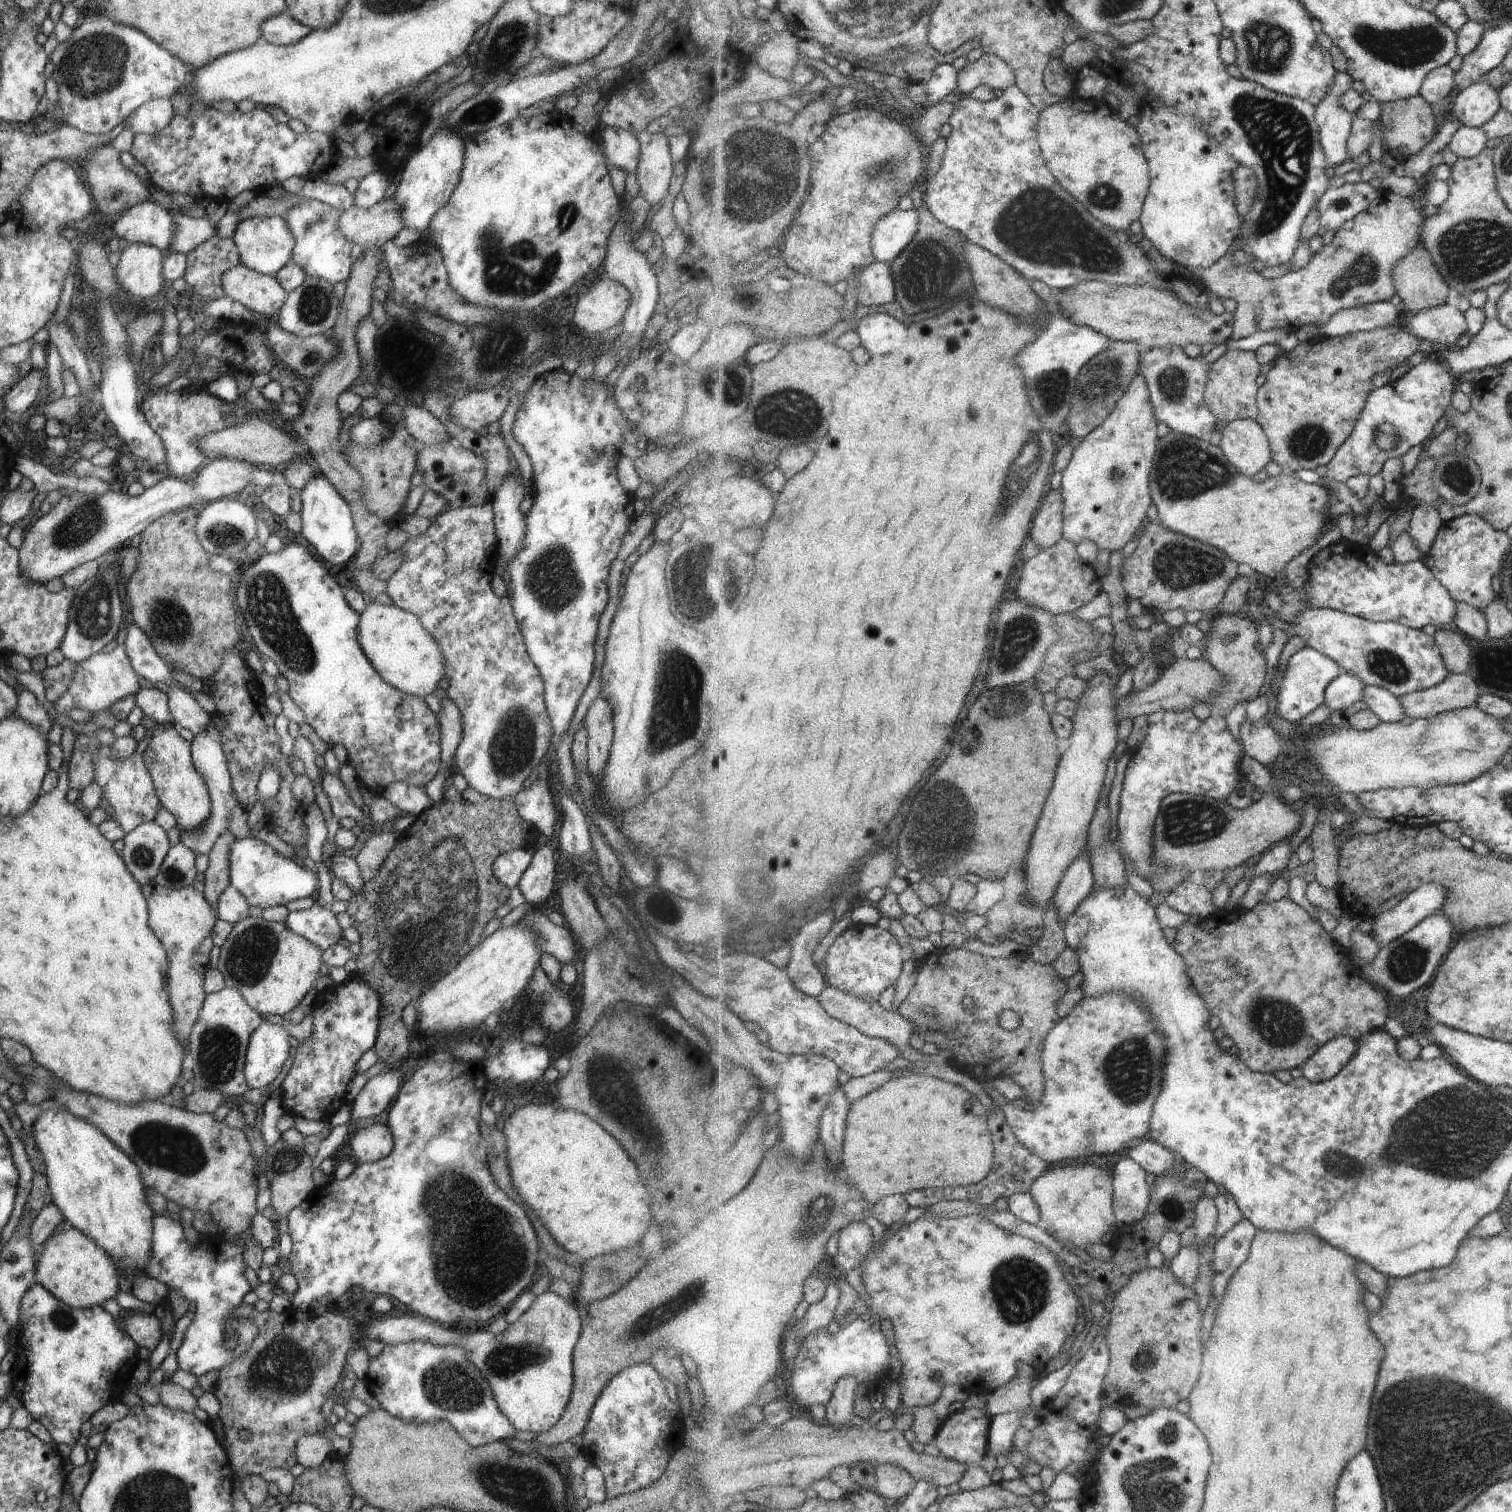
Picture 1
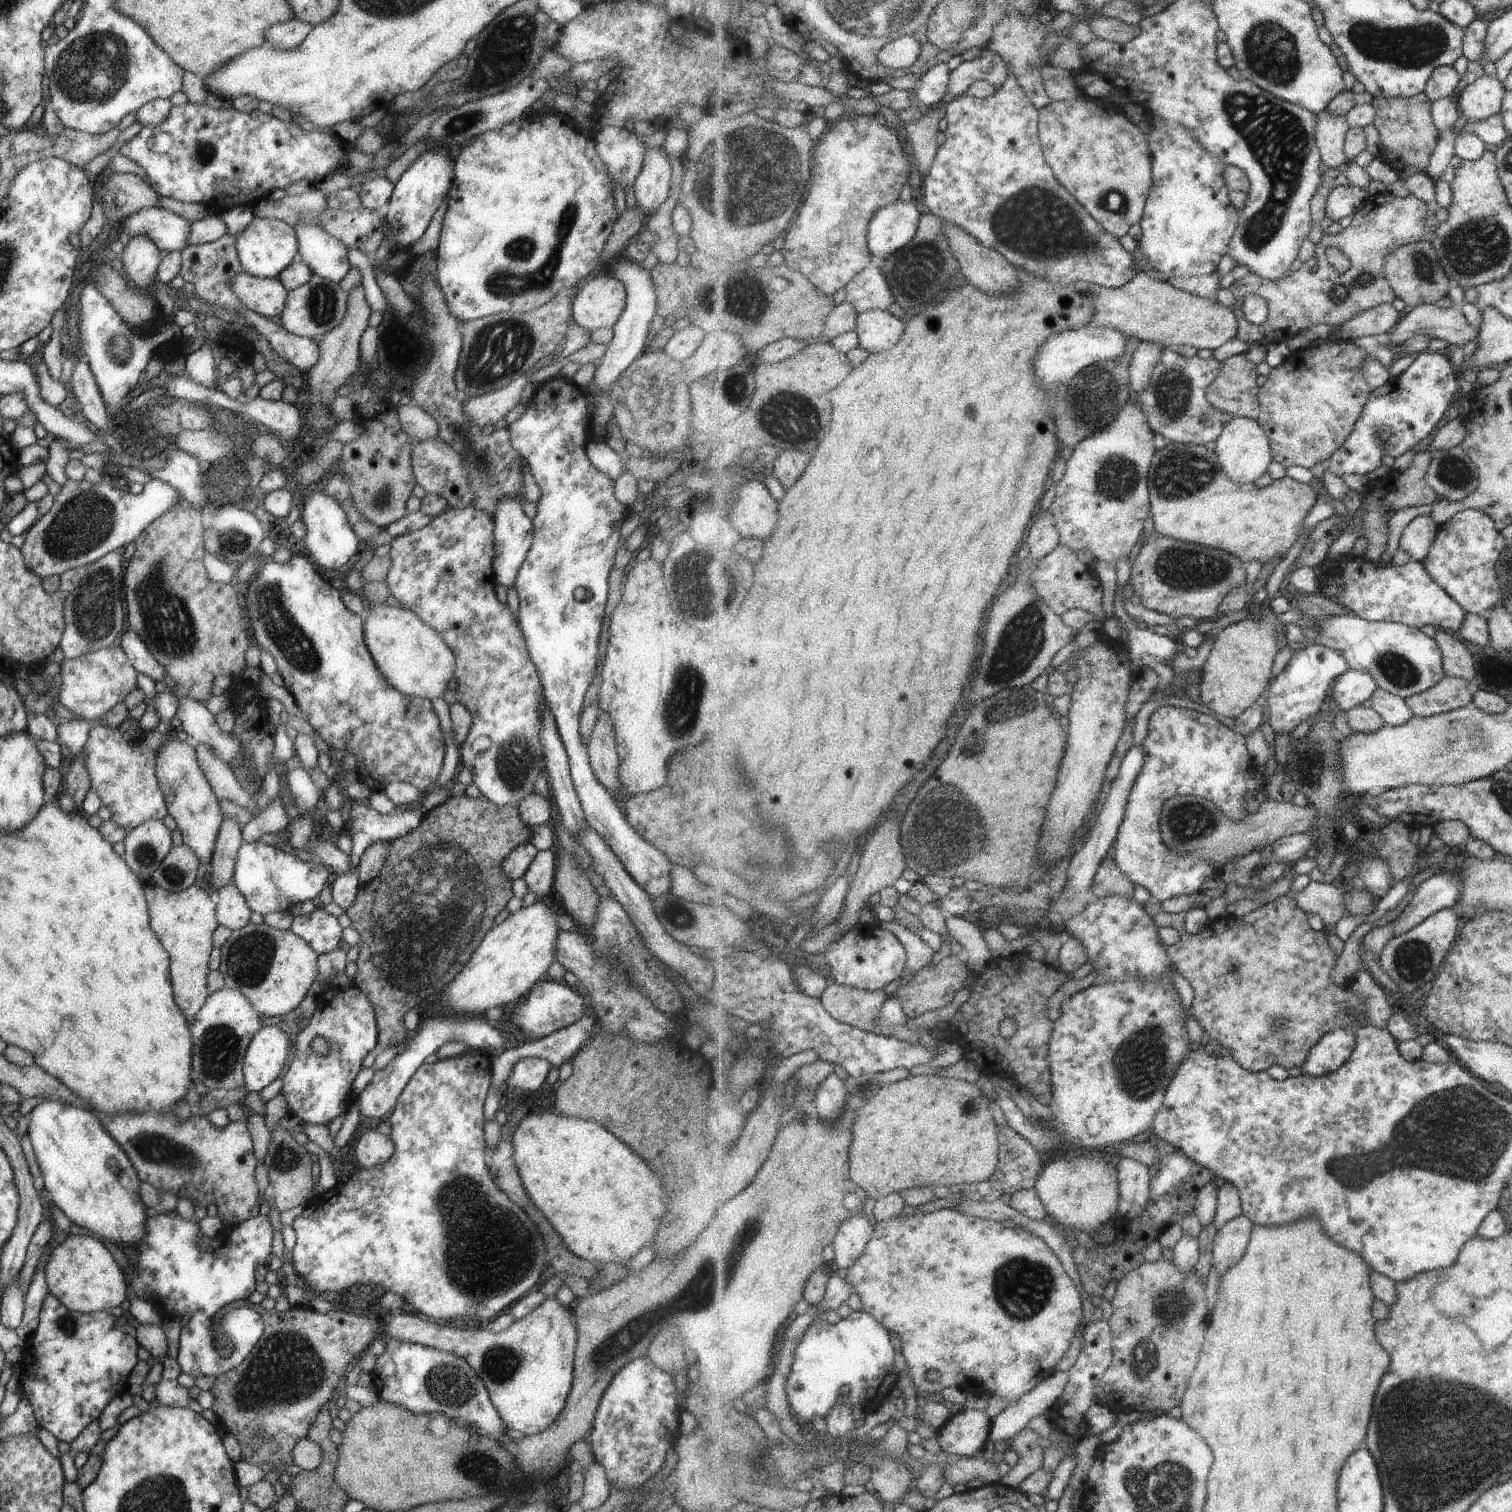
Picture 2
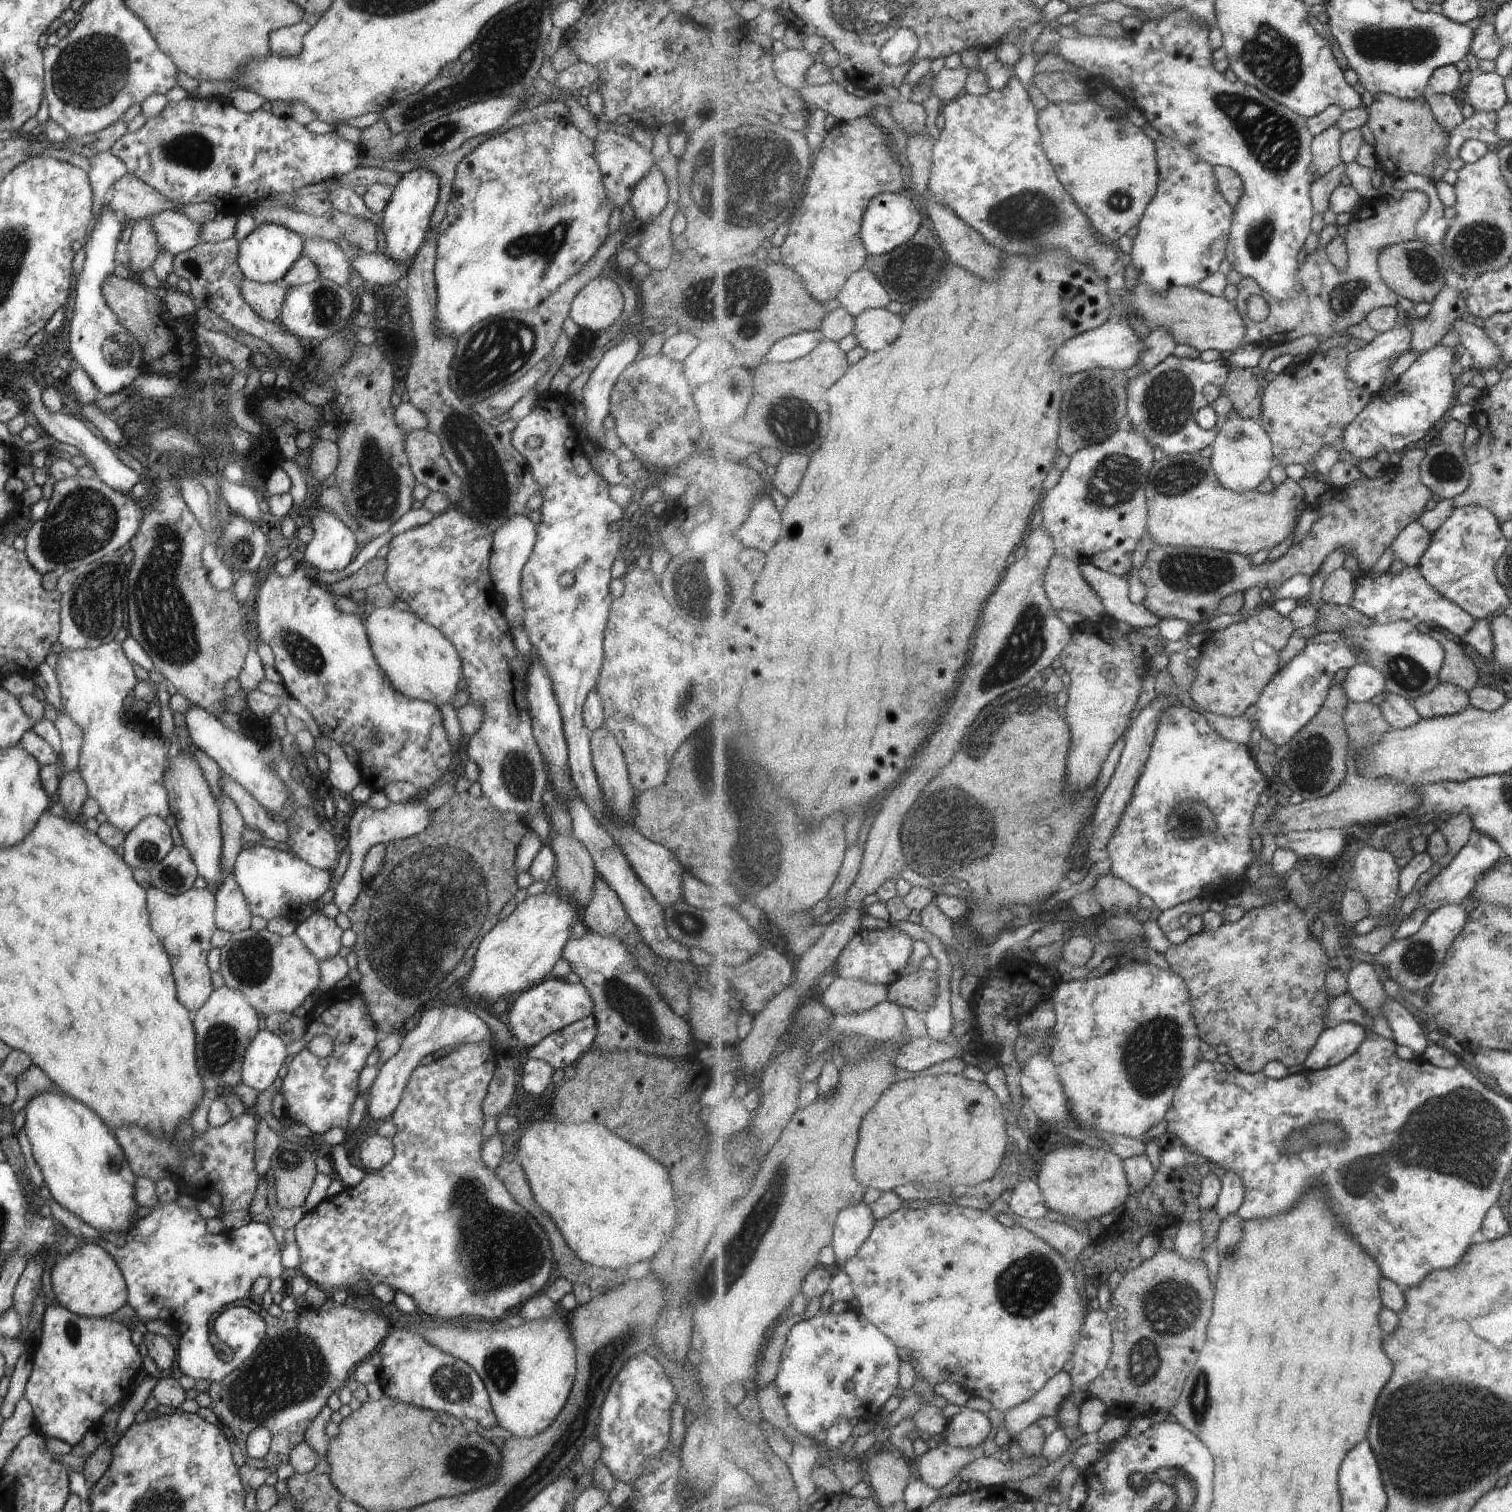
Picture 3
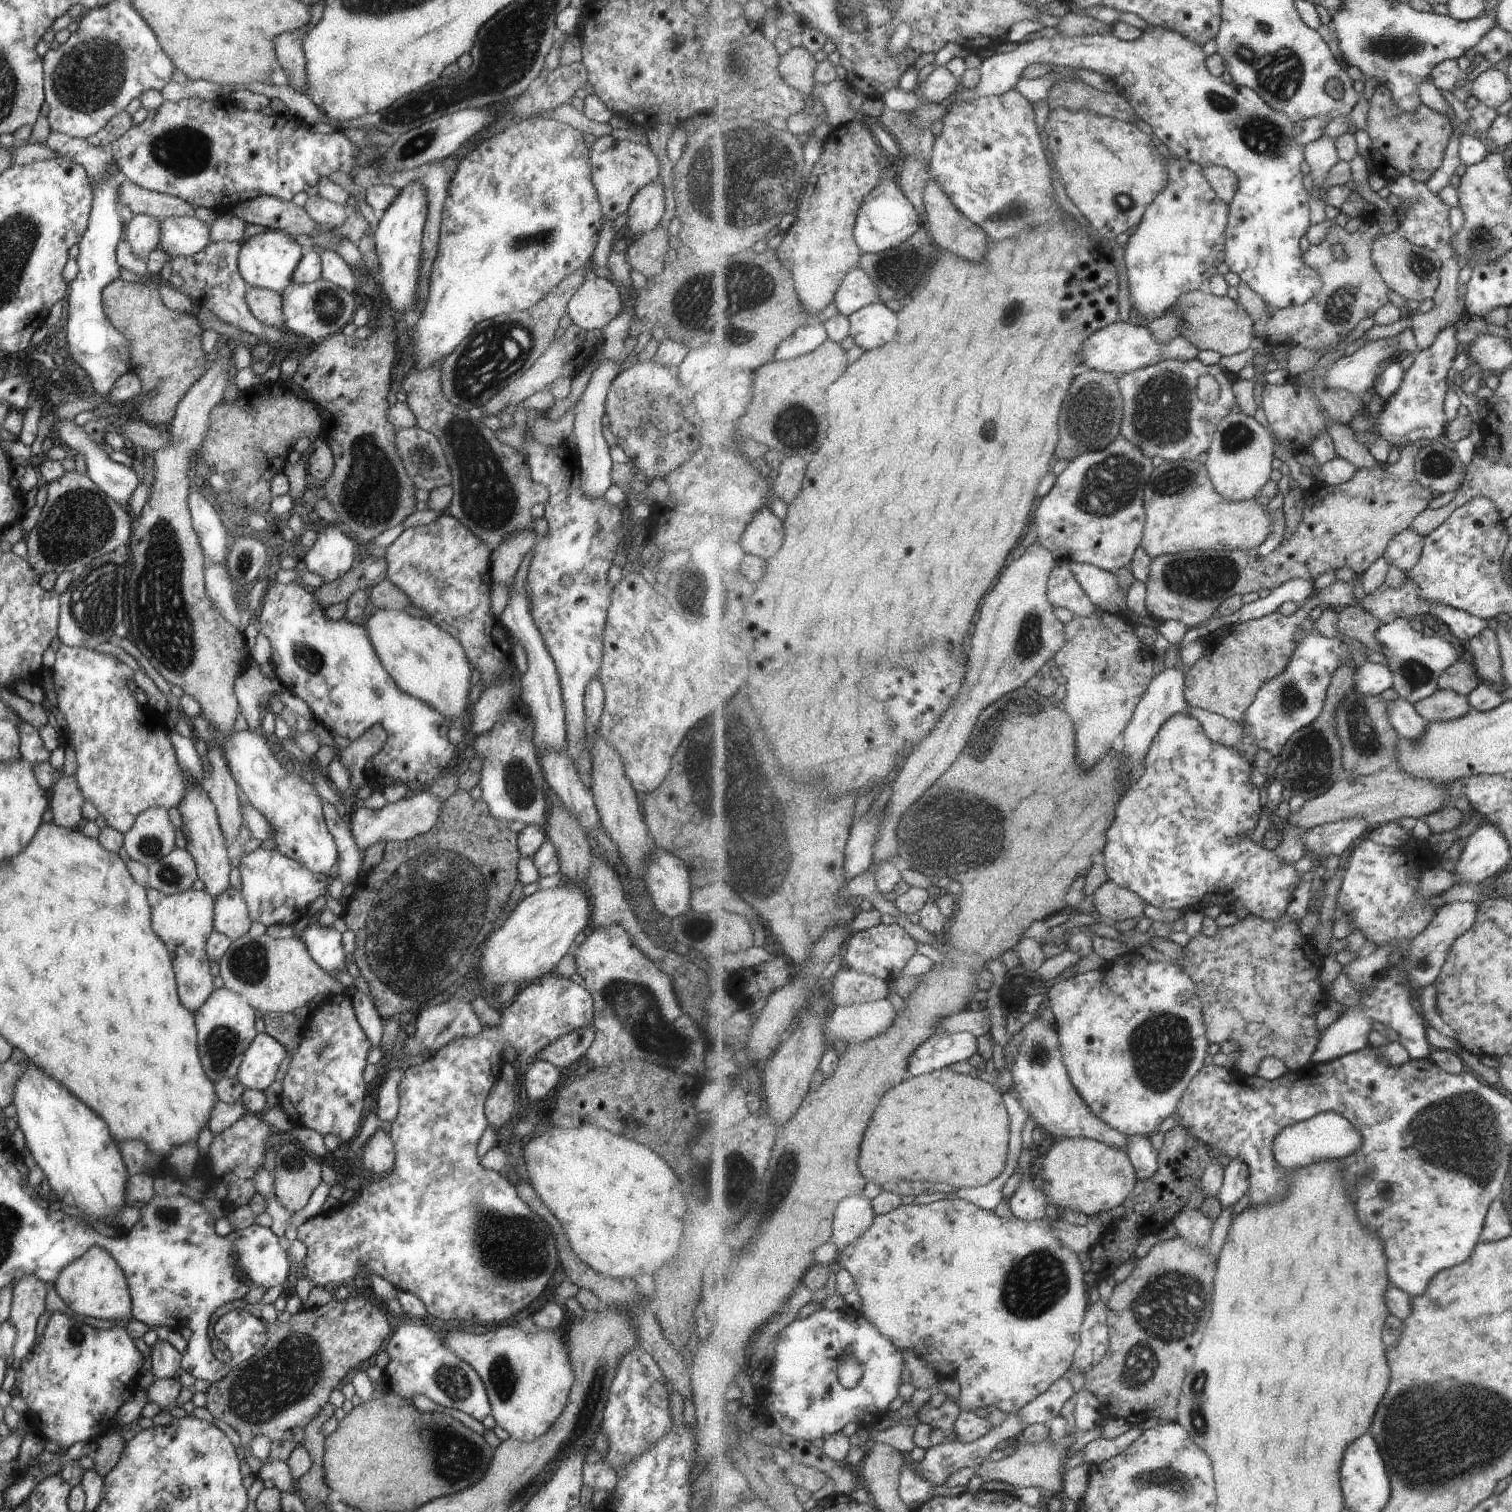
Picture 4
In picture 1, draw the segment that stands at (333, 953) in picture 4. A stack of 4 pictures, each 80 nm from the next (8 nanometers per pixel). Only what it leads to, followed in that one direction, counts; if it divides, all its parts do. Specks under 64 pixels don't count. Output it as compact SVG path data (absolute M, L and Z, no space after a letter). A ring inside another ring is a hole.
M317 900L309 908L288 911L284 925L294 935L306 938L322 951L342 941L342 930L335 921L335 915Z

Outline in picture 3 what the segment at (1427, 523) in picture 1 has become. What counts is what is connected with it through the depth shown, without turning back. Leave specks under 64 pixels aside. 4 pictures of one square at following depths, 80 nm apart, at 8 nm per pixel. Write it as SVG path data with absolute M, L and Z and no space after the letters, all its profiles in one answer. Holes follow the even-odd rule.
M1421 521L1412 522L1393 542L1393 558L1403 560L1405 566L1418 567L1431 546L1431 539L1432 532Z

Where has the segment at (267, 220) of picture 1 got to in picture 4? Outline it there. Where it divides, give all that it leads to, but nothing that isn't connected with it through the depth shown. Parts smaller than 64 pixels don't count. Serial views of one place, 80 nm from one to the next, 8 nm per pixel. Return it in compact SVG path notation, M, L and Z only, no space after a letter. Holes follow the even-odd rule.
M281 229L263 230L241 243L237 259L238 271L250 287L261 287L279 292L279 288L291 283L291 273L305 251L306 249L299 246L289 233Z

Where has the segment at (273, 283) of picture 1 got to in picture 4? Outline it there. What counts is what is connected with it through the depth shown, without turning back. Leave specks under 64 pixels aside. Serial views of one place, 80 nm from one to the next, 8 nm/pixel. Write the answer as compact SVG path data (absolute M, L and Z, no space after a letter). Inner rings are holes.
M250 287L245 293L245 302L251 314L264 325L284 330L282 296L274 290Z

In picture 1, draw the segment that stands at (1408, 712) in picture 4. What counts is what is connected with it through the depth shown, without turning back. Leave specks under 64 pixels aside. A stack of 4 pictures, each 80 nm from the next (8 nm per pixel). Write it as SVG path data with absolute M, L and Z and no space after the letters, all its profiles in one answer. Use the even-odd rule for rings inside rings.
M1367 685L1362 700L1385 723L1395 723L1406 717L1400 698L1383 687Z

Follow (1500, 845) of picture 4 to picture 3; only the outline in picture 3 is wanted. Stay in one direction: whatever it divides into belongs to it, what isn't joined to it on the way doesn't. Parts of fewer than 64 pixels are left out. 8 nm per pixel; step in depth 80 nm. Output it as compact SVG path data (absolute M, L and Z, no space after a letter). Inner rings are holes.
M1474 830L1471 833L1470 841L1450 861L1447 868L1443 868L1424 888L1415 910L1426 907L1431 913L1447 905L1463 905L1468 902L1469 895L1476 887L1476 880L1490 868L1493 868L1499 861L1505 860L1502 848L1490 839L1486 834Z

